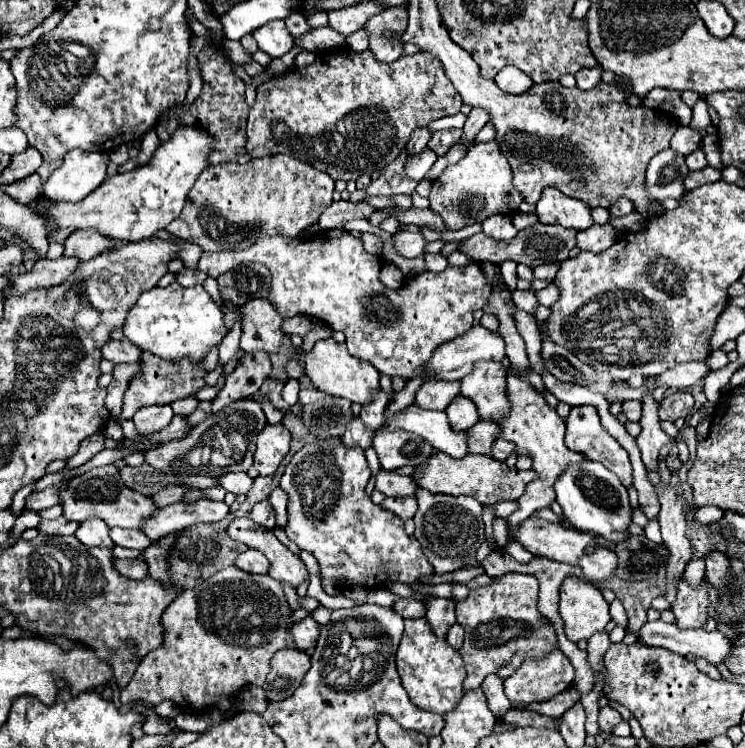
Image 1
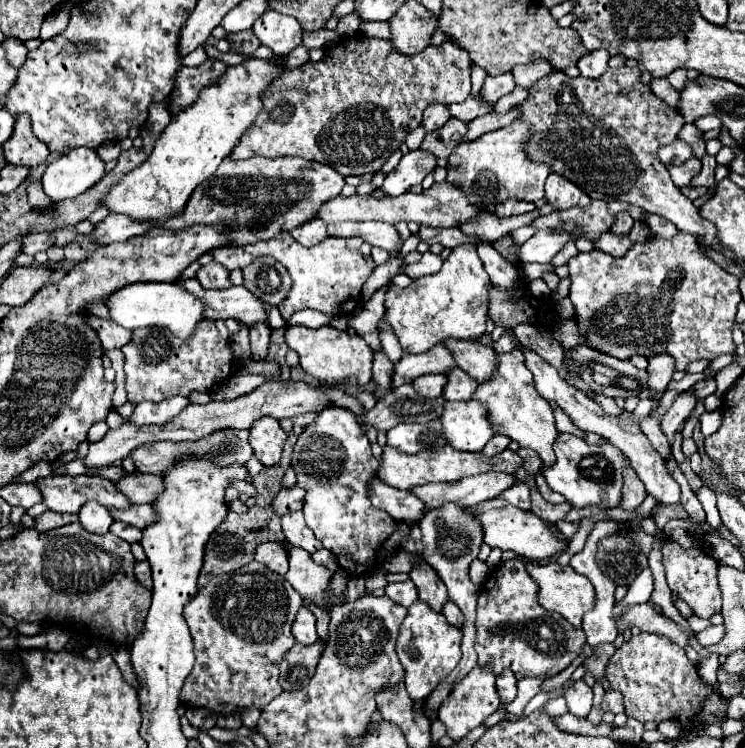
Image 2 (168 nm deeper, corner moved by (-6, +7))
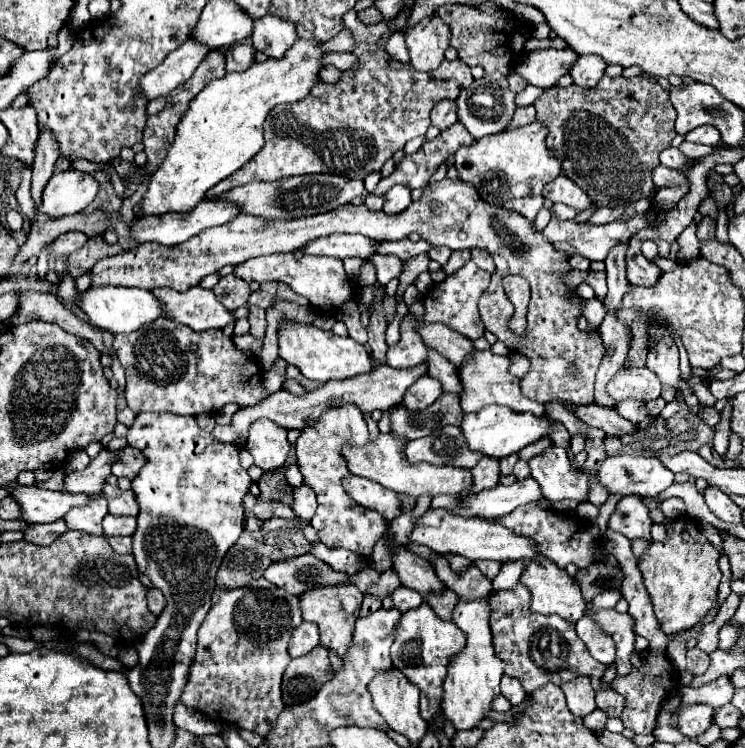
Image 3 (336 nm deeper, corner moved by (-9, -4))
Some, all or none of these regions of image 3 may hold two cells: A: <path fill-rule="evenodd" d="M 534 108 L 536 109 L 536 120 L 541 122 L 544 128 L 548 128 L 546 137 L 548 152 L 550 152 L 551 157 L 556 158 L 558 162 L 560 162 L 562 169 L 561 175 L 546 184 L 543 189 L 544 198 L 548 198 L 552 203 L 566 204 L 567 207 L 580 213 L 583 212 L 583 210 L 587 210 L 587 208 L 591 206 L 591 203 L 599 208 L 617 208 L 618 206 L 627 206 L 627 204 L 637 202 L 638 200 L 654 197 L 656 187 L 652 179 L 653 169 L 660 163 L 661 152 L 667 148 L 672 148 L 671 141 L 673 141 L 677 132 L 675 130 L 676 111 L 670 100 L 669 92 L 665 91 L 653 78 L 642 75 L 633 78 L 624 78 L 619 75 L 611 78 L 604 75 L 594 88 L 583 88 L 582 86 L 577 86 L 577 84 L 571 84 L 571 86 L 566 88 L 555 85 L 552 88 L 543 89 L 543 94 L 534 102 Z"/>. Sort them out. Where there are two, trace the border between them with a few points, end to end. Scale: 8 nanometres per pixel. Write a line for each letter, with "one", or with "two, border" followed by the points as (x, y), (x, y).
A: two, border (562, 172), (578, 186), (592, 202)

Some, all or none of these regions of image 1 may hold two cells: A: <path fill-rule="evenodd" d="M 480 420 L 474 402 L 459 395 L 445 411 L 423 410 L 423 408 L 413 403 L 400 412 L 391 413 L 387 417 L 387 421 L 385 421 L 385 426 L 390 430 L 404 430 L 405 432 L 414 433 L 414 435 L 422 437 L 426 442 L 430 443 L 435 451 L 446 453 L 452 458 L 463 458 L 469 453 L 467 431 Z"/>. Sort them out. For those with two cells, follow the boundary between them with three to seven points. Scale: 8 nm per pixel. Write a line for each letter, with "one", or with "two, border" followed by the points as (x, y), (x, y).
A: two, border (445, 411), (449, 425), (456, 432), (466, 432)

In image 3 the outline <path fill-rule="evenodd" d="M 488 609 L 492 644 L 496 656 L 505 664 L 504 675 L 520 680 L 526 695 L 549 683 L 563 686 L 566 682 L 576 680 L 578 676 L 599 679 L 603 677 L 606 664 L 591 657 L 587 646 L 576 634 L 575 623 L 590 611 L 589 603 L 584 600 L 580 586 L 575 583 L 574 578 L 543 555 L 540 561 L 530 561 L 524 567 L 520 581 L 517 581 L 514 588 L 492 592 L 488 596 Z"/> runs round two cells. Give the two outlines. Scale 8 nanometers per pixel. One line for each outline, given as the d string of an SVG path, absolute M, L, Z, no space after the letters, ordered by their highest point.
M543 555L540 561L530 561L528 566L524 567L520 581L531 592L531 612L542 616L561 617L568 622L577 623L590 611L589 603L584 600L580 586L575 583L574 578L569 576L566 570L557 568L554 562L550 562Z
M517 581L514 588L494 591L488 596L492 644L496 656L505 664L504 675L520 680L526 695L549 683L563 686L578 676L601 679L607 666L591 657L576 634L575 623L531 612L530 605L531 592L522 581Z

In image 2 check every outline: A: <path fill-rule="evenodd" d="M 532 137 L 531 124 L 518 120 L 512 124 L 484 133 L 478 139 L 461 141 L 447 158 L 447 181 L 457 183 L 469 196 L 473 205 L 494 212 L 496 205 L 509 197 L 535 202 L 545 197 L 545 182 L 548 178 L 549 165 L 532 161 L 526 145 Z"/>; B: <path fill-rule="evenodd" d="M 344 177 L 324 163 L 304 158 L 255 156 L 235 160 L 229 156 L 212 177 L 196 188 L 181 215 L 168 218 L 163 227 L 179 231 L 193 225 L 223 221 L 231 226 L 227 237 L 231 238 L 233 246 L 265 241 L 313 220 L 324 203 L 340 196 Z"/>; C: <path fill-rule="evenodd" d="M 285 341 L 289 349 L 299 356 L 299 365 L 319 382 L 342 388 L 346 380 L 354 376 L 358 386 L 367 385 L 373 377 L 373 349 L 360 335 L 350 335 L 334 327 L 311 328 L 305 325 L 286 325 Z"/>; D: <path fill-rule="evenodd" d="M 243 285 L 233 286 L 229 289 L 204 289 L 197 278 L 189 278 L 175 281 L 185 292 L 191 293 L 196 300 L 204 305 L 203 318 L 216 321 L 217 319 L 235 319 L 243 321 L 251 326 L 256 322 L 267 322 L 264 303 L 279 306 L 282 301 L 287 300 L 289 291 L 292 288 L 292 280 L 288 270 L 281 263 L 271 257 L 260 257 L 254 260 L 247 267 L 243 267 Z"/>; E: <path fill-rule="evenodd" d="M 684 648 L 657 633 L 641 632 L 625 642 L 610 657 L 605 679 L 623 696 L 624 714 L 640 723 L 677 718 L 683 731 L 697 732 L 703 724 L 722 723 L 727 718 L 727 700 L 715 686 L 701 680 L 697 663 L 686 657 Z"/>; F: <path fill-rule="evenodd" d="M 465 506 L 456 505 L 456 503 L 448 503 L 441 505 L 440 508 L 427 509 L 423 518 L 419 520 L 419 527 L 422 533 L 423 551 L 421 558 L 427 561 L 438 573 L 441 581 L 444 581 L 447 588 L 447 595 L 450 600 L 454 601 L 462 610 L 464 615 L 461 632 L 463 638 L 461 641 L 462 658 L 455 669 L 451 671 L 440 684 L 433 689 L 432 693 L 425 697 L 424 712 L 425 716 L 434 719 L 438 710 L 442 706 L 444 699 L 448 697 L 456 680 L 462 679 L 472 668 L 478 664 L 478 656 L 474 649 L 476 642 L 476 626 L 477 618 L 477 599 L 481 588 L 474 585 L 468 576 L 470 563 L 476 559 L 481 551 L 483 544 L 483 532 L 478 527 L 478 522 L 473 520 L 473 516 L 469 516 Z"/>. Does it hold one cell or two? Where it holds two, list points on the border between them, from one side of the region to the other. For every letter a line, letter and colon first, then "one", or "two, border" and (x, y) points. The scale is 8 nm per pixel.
A: one
B: one
C: one
D: two, border (243, 285), (253, 294), (263, 303)
E: one
F: one

